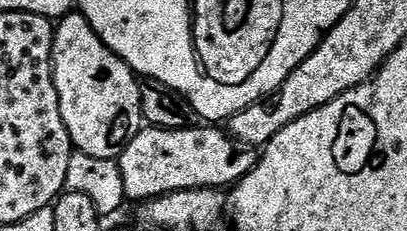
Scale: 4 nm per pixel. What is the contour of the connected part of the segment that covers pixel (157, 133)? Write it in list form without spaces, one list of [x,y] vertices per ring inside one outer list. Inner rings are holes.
[[[200,126],[197,128],[182,128],[181,130],[169,130],[168,128],[144,127],[129,142],[127,149],[119,157],[119,169],[121,178],[125,182],[125,194],[127,200],[139,200],[146,202],[155,200],[159,196],[167,196],[171,192],[188,192],[194,188],[226,189],[228,186],[238,184],[245,174],[249,174],[255,168],[257,159],[256,149],[247,144],[240,144],[219,126]]]

